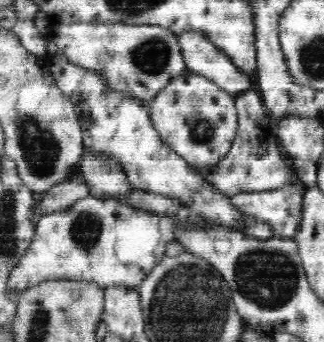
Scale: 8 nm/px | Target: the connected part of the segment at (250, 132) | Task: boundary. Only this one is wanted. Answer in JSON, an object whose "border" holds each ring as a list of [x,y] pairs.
{"border":[[[257,88],[235,95],[236,112],[238,113],[238,130],[236,138],[228,154],[207,177],[209,184],[217,188],[221,196],[232,198],[239,192],[281,191],[283,185],[293,183],[291,177],[291,163],[283,159],[279,143],[275,139],[274,124],[271,117],[267,117],[263,109],[263,98]]]}

